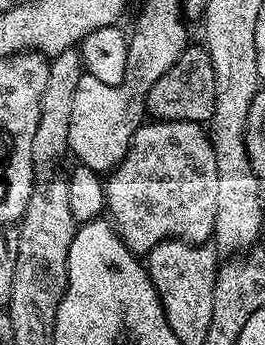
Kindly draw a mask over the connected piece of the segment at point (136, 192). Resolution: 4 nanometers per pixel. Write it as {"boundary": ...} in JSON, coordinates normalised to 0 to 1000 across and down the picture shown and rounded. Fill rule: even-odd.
{"boundary":[[[702,348],[536,357],[502,394],[487,443],[408,501],[392,539],[396,597],[419,646],[460,701],[502,730],[555,736],[600,701],[657,690],[702,696],[709,707],[766,707],[800,687],[811,609],[826,609],[826,481],[811,481],[811,435],[789,386],[755,359]]]}

